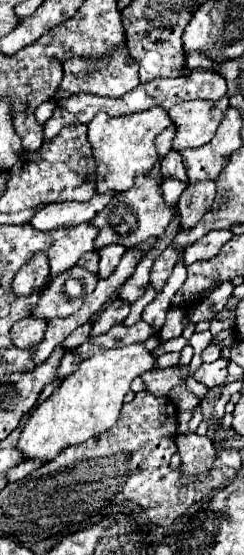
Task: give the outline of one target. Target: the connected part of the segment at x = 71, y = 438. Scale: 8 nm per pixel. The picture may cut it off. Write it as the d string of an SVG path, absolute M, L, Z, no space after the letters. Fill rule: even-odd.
M140 343L102 351L80 363L78 371L66 377L60 387L40 403L30 415L16 443L24 461L52 461L62 449L80 445L90 437L108 431L120 415L124 395L130 391L130 381L150 371L156 357L148 353Z

